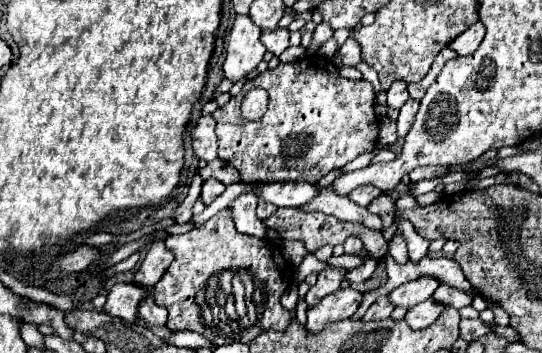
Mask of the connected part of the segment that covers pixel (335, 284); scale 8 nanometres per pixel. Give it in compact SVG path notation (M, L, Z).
M324 268L320 274L318 274L318 282L308 290L306 294L306 302L308 306L314 306L318 304L324 296L336 292L340 288L340 282L346 274L346 268Z

